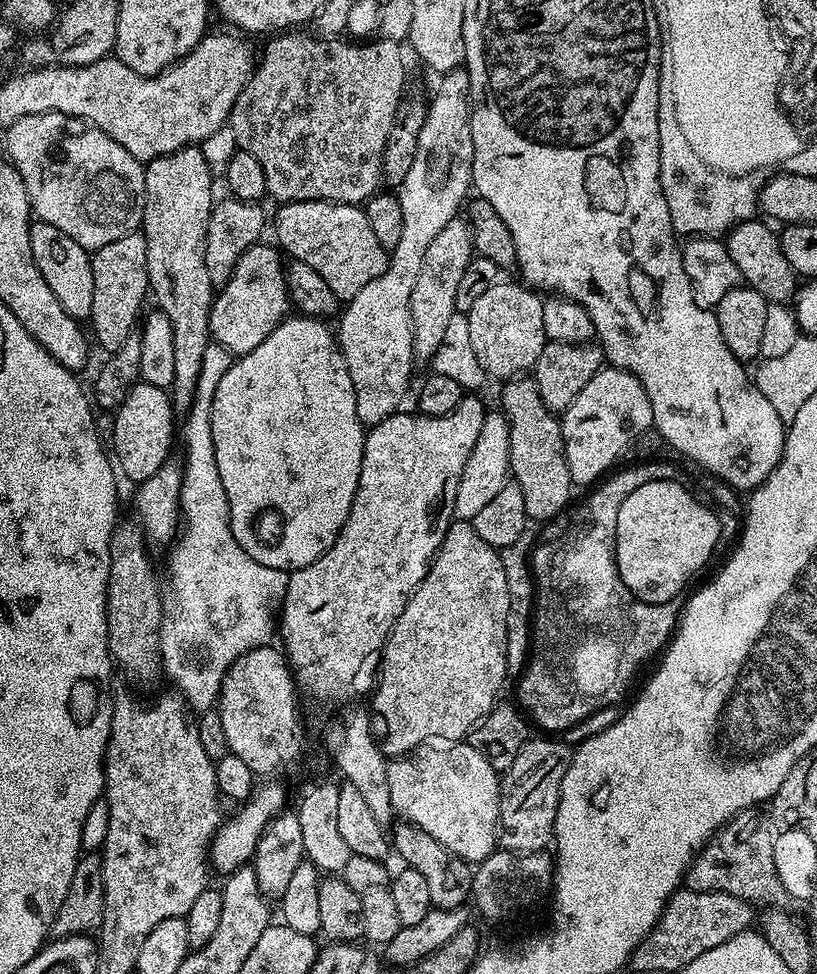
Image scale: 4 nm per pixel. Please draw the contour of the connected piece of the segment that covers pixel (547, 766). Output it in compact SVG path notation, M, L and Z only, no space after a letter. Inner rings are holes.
M530 738L522 746L518 758L502 774L500 781L500 823L498 840L510 852L542 852L553 843L556 811L562 790L562 778L566 778L566 770L572 761L573 749L567 748L560 738Z

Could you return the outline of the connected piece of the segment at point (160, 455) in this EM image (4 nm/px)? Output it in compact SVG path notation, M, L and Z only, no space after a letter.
M138 383L115 409L116 421L112 424L112 440L116 443L114 460L119 471L139 482L153 476L163 464L169 463L168 451L172 448L172 397L165 389Z

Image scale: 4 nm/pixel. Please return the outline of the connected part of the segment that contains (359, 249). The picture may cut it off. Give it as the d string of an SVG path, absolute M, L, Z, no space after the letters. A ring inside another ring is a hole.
M290 200L277 208L280 209L276 212L275 243L285 253L288 251L292 260L301 260L306 262L306 266L310 266L310 270L318 270L318 274L322 274L322 282L326 282L326 286L330 286L332 293L341 301L351 300L354 294L358 294L358 290L362 290L362 286L366 286L366 282L374 282L374 278L378 278L378 274L386 270L389 253L374 235L363 207L336 204L333 200Z

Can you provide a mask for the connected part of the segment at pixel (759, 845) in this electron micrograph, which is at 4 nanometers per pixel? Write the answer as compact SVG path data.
M754 810L742 812L733 817L697 853L696 859L692 861L691 868L685 873L685 887L688 887L693 892L734 894L751 904L766 904L764 906L768 908L785 907L784 904L789 901L790 897L782 886L780 878L777 877L773 856L775 835L766 828L766 826L769 828L769 824L767 817L762 818Z

